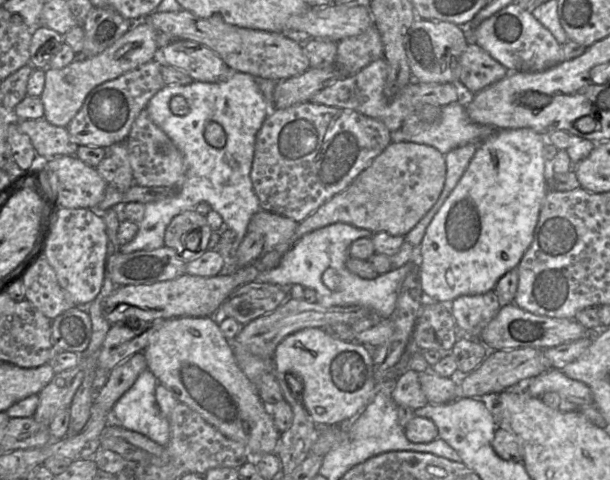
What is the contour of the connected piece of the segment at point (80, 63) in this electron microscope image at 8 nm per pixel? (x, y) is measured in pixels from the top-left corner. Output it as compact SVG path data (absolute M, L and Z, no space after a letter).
M147 20L134 22L128 32L103 52L88 58L78 56L61 69L45 68L45 84L40 95L44 118L52 125L66 127L95 87L158 58L156 35L157 30Z

